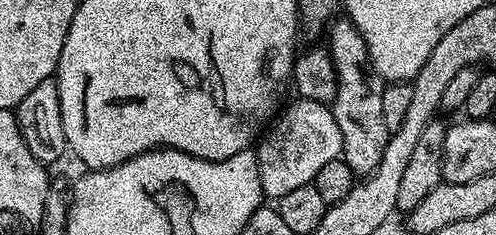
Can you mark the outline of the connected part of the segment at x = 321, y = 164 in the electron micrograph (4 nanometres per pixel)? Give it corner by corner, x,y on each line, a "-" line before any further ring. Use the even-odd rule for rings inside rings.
299,98
285,110
274,119
273,125
262,135
257,146
259,179
264,199
267,200
278,200
289,196
293,188
312,185
317,172
321,172
329,160
340,157
343,152
343,137
337,128
335,111
331,106

